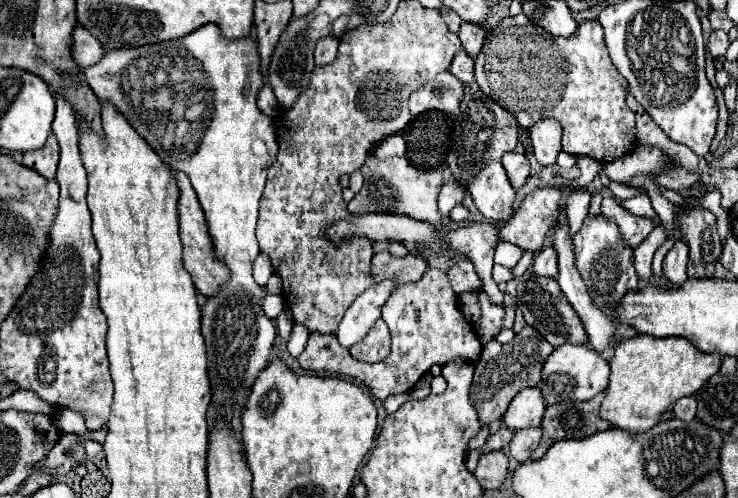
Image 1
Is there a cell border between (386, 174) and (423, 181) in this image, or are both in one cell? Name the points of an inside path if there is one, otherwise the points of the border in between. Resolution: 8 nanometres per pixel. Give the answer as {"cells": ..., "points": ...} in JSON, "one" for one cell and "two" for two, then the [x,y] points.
{"cells":"one","points":[[397,180]]}

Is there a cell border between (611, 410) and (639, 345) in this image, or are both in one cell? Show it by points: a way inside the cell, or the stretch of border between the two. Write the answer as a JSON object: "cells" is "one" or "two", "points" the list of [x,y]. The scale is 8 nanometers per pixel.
{"cells":"one","points":[[619,404],[634,379],[649,363]]}

